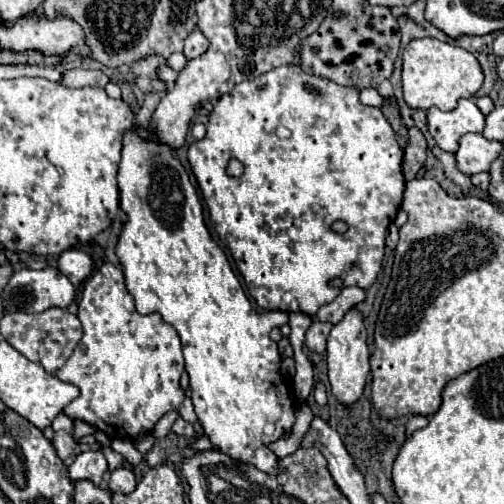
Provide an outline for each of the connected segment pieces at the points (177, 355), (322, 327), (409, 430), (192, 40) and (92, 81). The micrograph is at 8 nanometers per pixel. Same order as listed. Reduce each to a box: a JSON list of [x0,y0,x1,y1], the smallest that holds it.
[[55,262,185,440],[305,322,331,354],[406,415,429,435],[185,30,209,60],[59,68,109,88]]

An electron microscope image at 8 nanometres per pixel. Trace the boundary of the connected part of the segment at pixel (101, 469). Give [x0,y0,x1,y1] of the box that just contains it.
[69,450,107,486]

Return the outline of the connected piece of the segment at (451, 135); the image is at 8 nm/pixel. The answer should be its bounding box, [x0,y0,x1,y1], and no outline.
[427,98,485,152]

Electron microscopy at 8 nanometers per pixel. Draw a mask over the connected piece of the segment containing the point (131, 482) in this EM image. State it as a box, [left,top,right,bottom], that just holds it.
[109,468,137,494]

